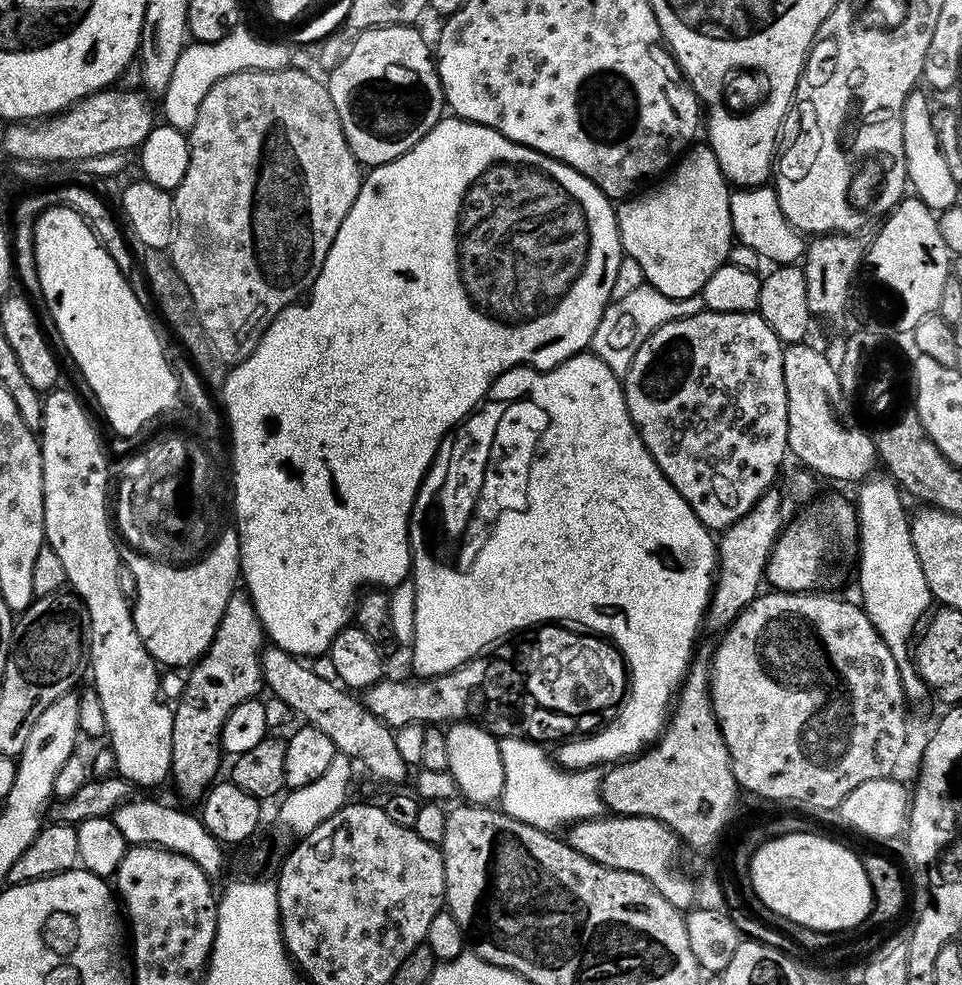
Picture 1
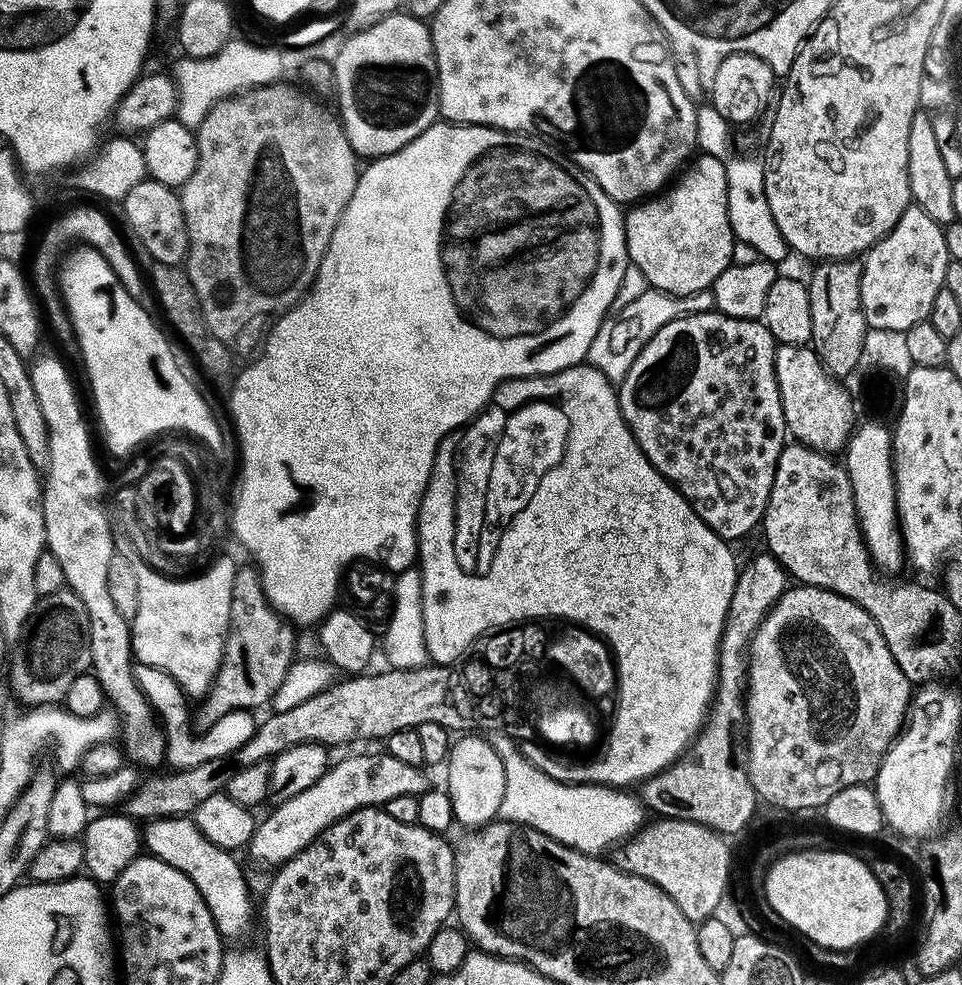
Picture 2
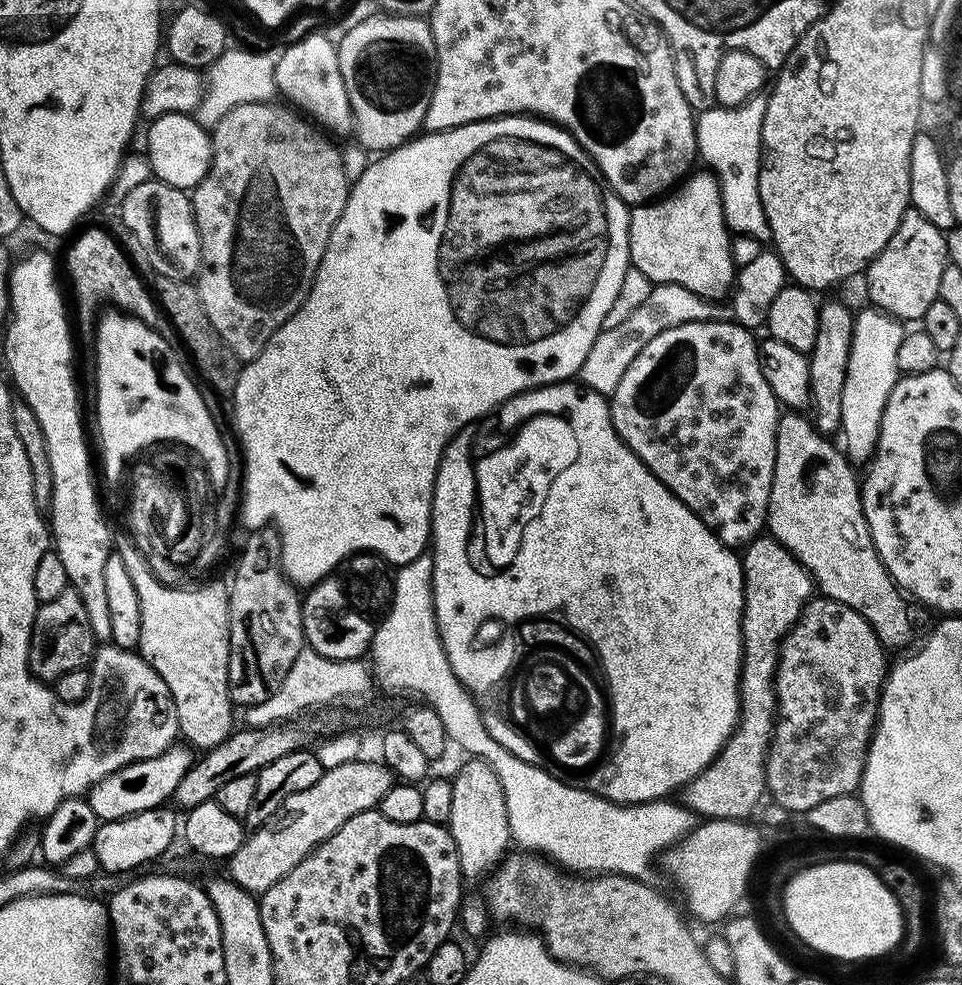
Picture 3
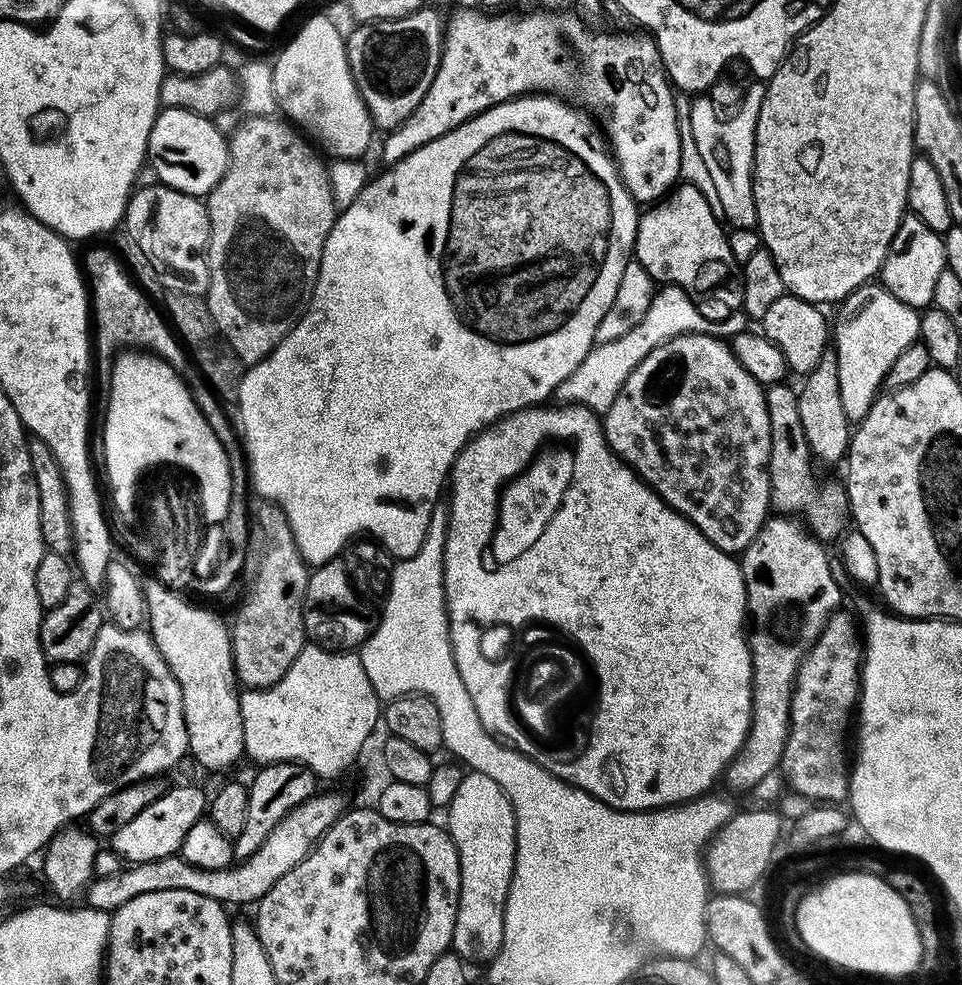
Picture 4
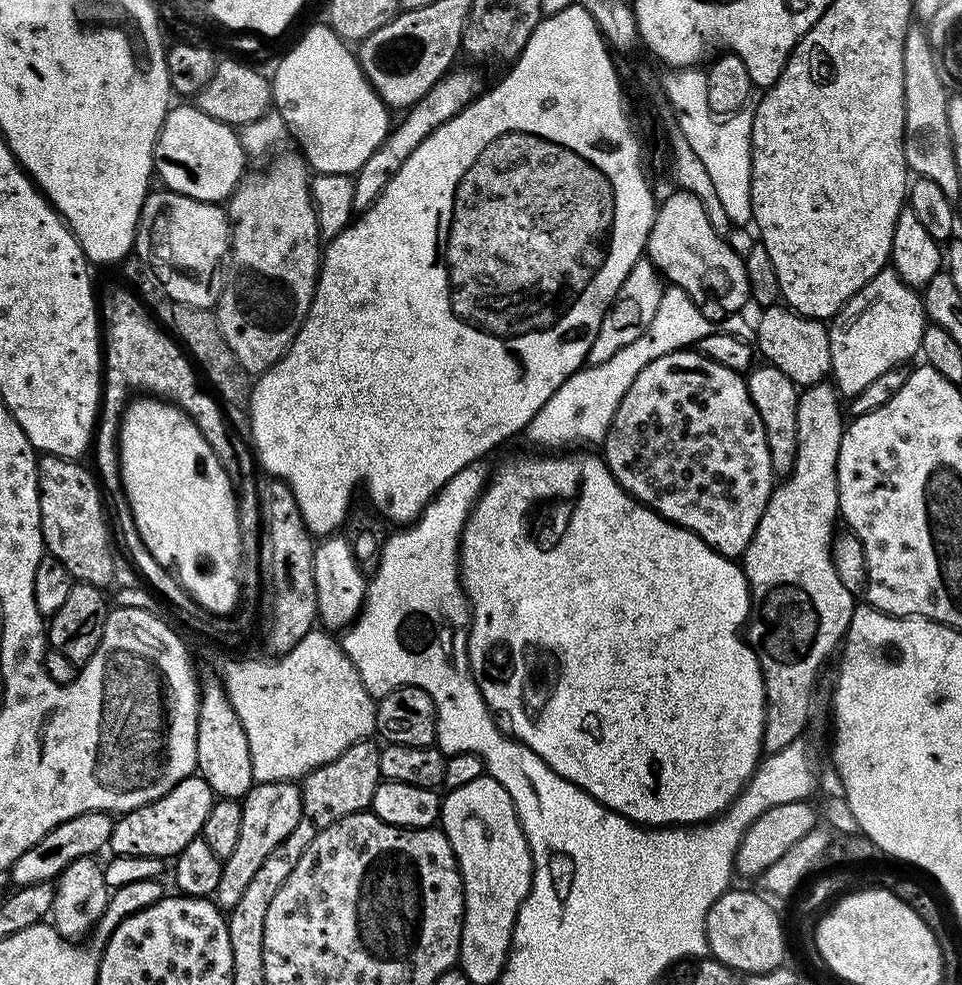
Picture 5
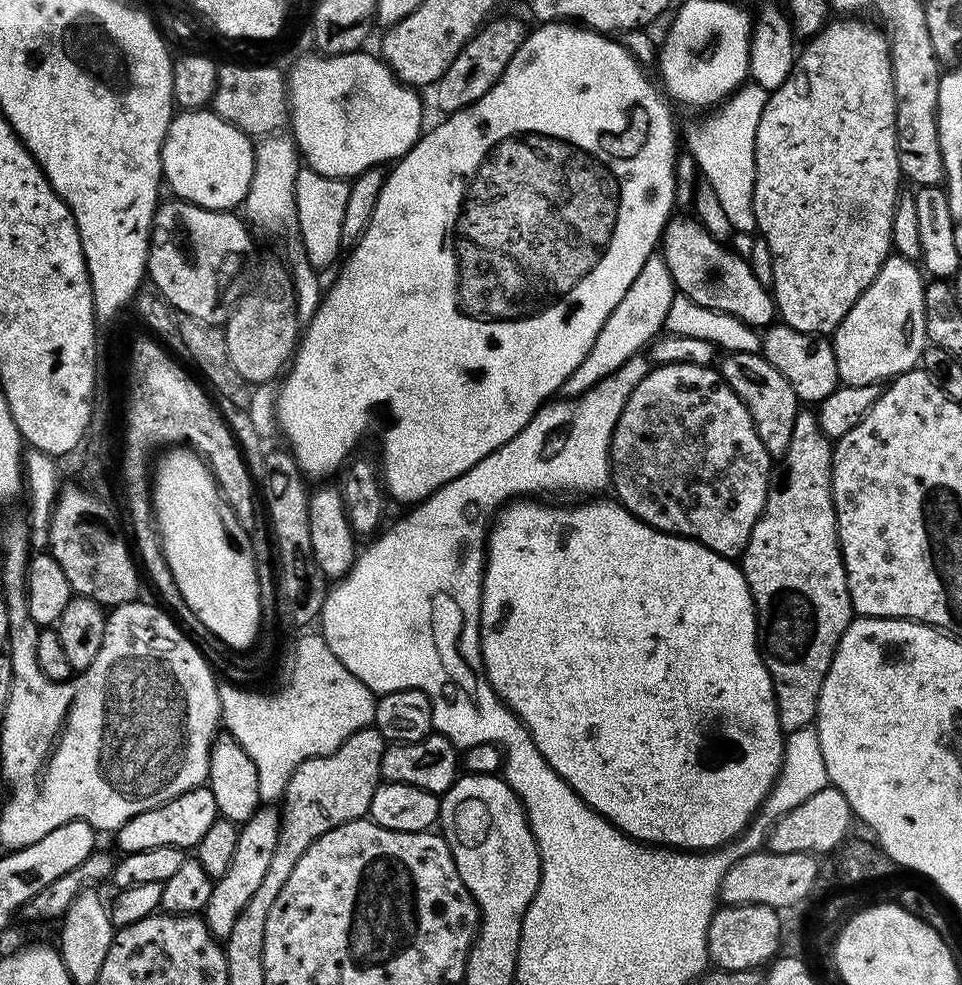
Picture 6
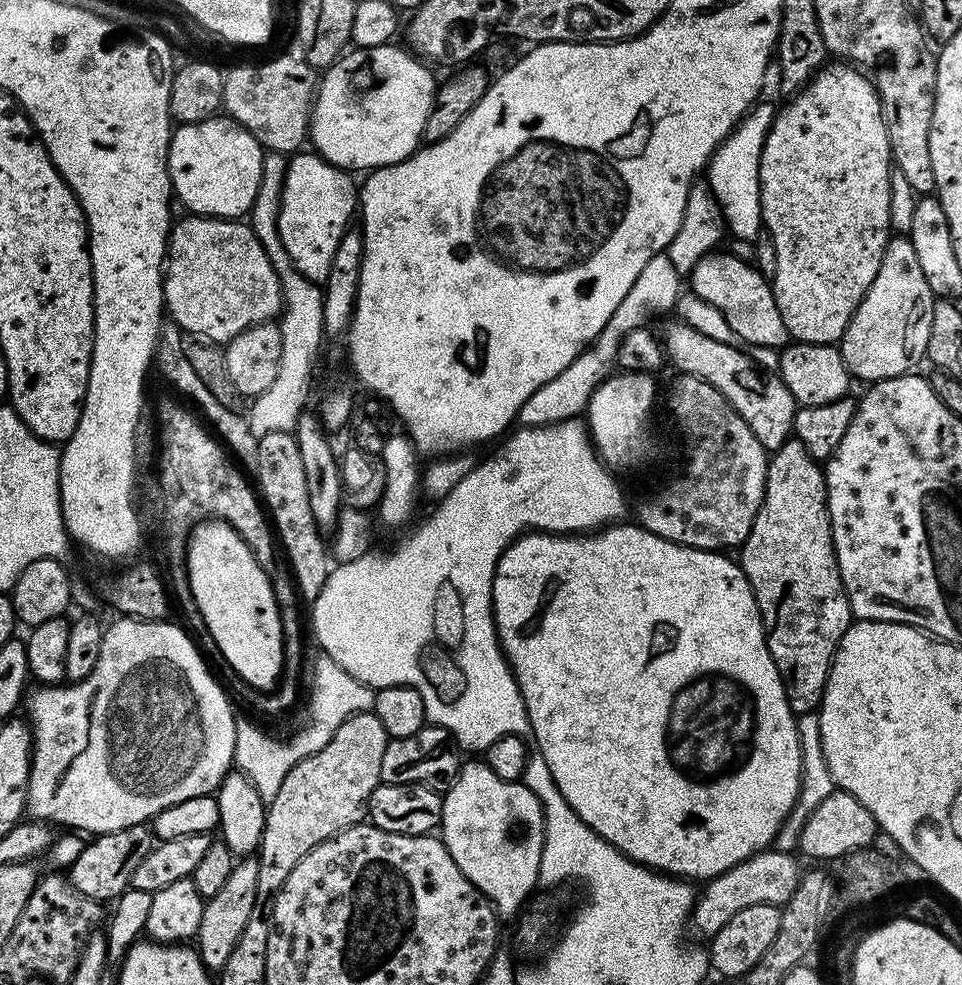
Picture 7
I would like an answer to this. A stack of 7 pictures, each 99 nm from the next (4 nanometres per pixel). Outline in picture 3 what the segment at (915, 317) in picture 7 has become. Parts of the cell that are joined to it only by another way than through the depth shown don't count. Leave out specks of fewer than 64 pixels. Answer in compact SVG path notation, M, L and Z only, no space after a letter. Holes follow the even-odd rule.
M875 306L867 307L855 313L850 362L846 366L846 386L842 386L842 422L839 435L844 436L843 451L856 466L871 460L876 452L886 402L902 375L898 370L898 346L906 331L905 325L896 317L881 312Z

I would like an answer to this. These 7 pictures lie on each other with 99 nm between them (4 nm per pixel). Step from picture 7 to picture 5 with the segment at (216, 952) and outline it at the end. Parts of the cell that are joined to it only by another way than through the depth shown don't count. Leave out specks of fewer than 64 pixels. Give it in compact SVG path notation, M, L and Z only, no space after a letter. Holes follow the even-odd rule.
M294 780L257 783L242 800L242 831L238 833L238 846L234 854L223 861L222 878L218 878L218 890L214 897L221 909L227 910L242 898L242 890L254 879L254 873L262 867L262 862L298 826L302 818L301 785Z

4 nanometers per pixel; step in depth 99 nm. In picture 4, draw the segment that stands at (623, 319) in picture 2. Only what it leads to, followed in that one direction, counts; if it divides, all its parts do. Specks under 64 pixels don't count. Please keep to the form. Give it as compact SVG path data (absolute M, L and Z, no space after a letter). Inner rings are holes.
M671 286L661 287L650 302L650 310L646 310L646 318L642 318L642 322L638 322L638 326L634 326L630 334L614 342L596 344L588 351L578 370L574 370L570 378L566 378L556 387L555 399L558 398L560 404L583 404L591 412L603 414L608 411L614 398L622 390L626 378L630 378L638 362L642 362L642 358L646 358L650 350L662 346L676 336L683 336L685 332L701 332L707 336L731 338L745 331L745 328L746 317L743 311L732 312L722 321L710 320L696 307L696 303L687 292Z

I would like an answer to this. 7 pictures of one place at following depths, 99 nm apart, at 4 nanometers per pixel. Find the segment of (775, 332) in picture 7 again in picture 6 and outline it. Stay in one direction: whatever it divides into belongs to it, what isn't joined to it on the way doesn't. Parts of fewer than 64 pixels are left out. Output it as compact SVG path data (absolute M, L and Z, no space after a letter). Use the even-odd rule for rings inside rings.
M679 216L668 221L662 237L662 255L666 266L670 266L670 274L674 278L677 289L683 295L689 296L698 306L706 306L715 312L730 314L741 320L743 324L751 324L757 330L769 327L777 315L772 293L765 284L758 282L758 278L754 278L754 270L748 265L747 259L740 257L730 247L720 245L702 225Z

